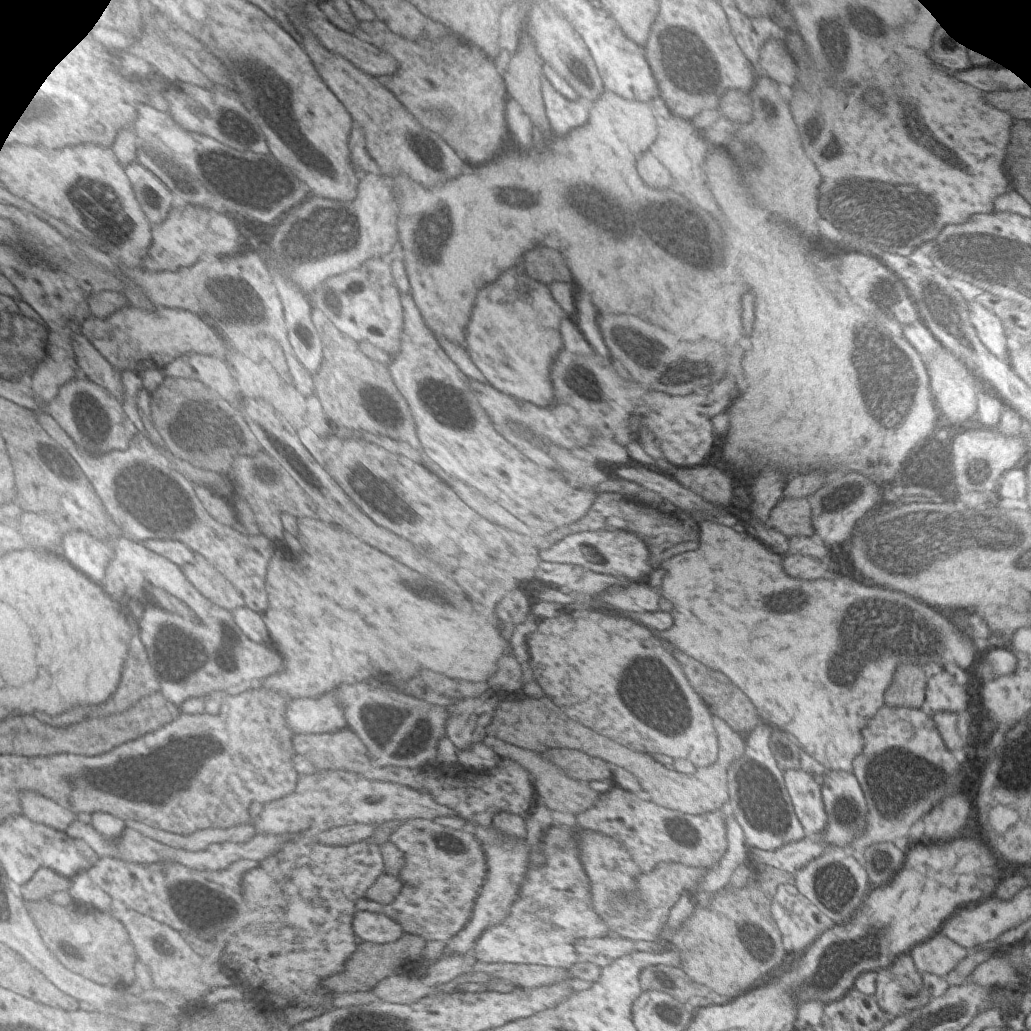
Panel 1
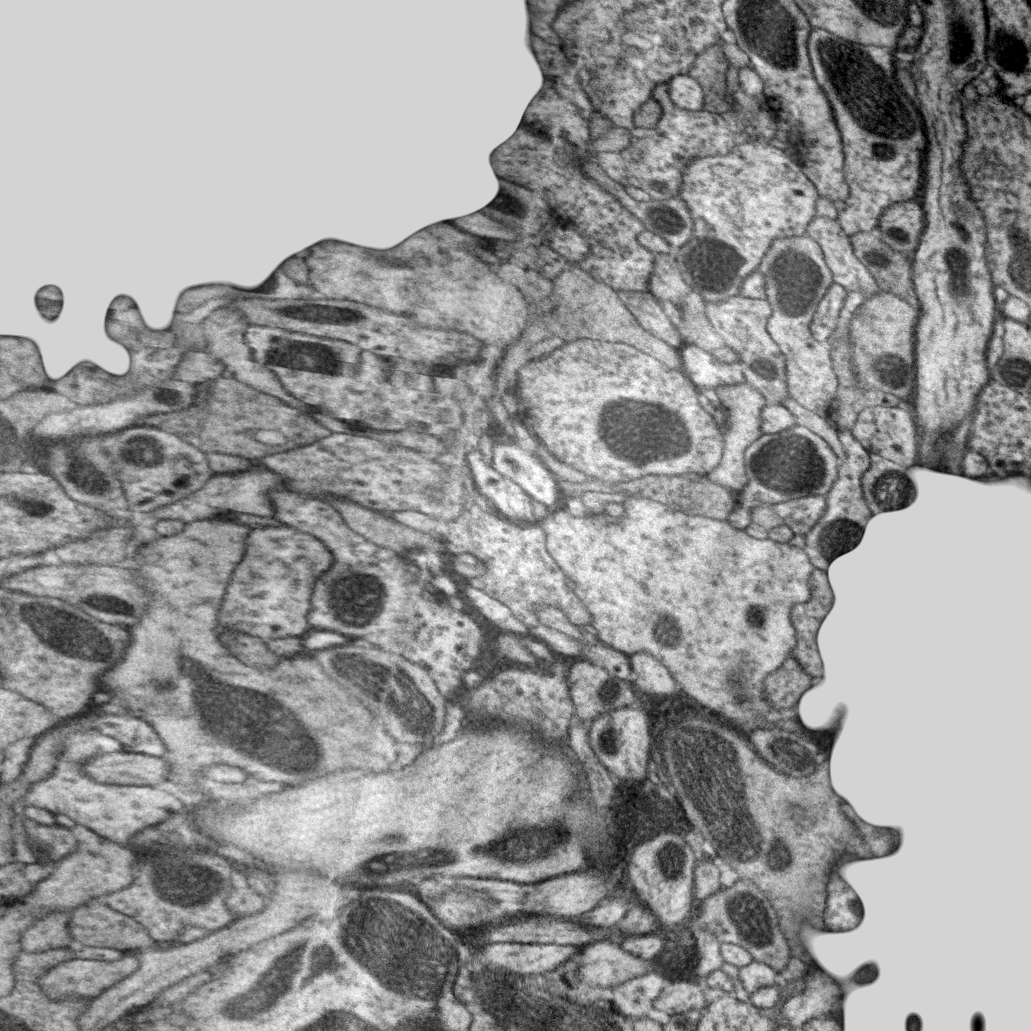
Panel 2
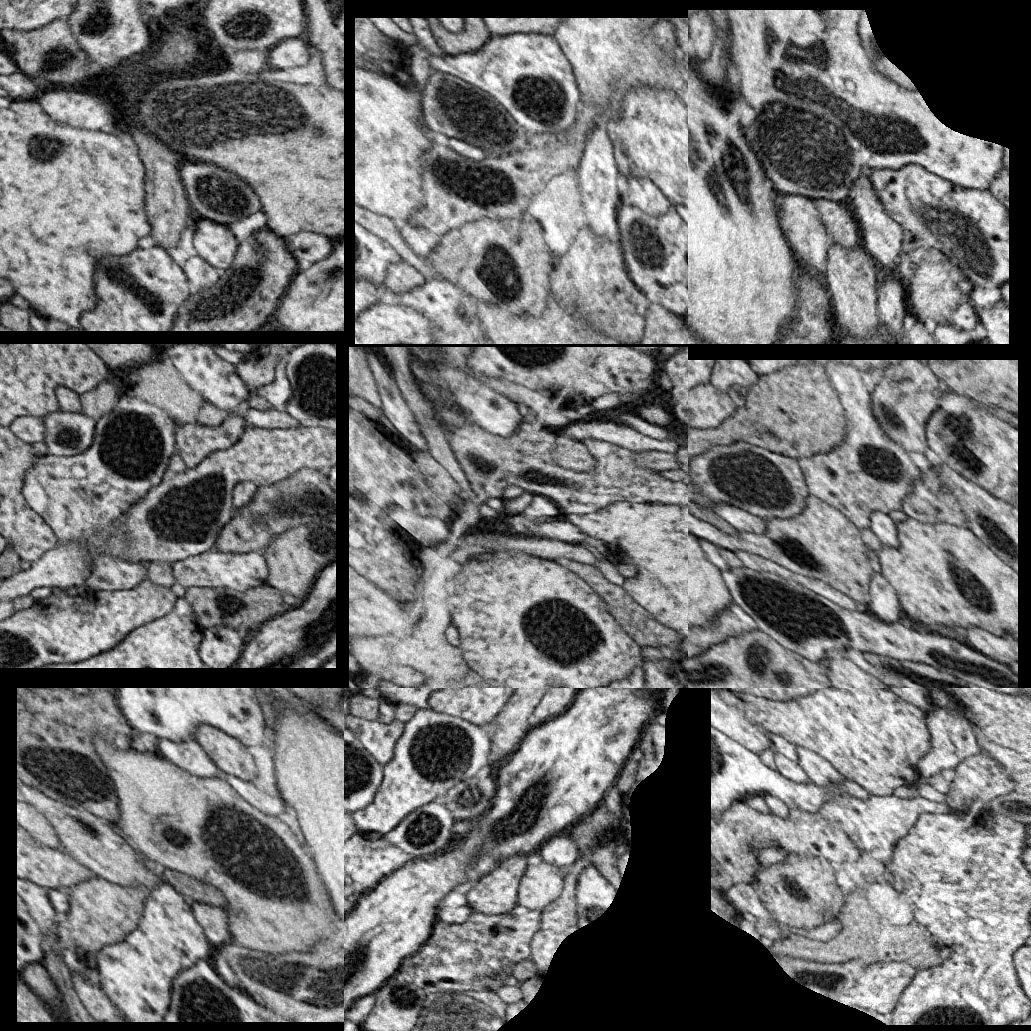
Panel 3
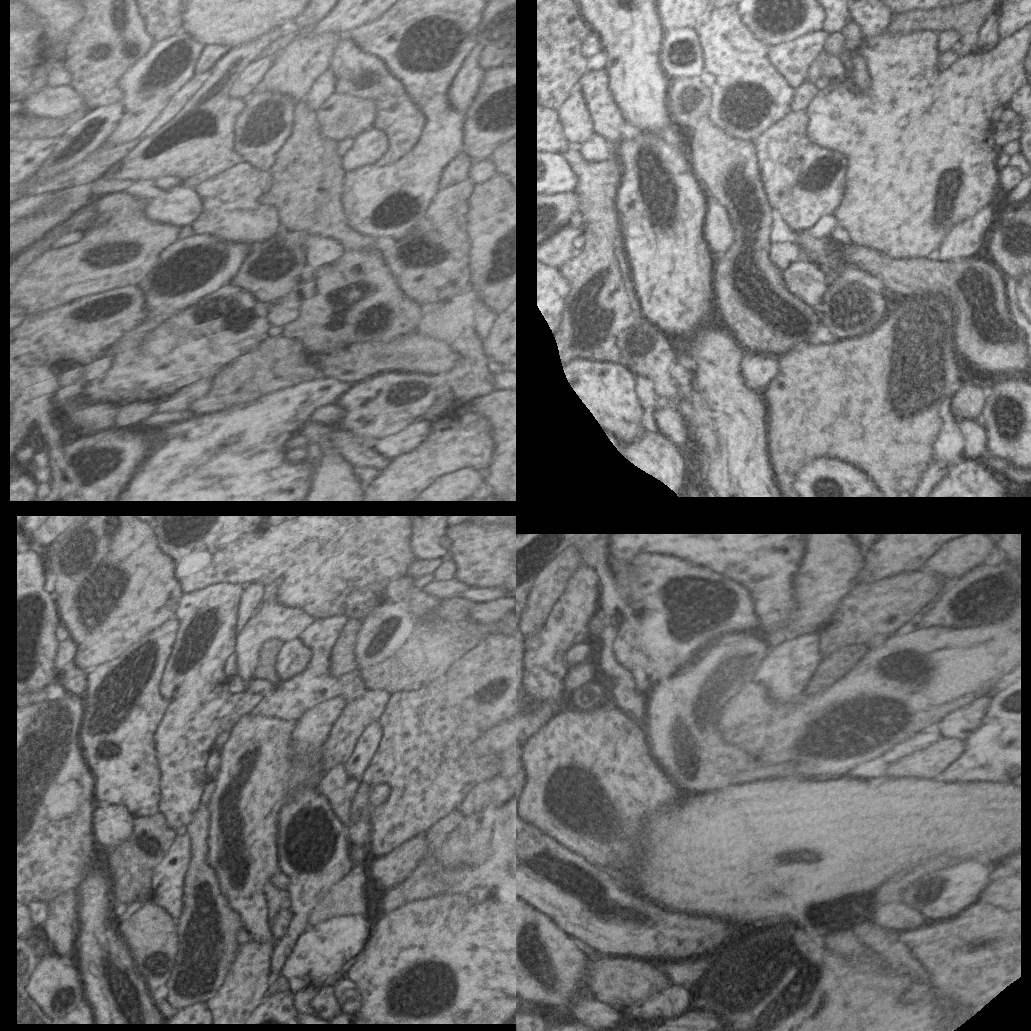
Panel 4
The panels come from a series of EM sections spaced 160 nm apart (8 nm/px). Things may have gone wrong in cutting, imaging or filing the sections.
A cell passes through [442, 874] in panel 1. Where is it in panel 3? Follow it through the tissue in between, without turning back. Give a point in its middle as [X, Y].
[2, 462]

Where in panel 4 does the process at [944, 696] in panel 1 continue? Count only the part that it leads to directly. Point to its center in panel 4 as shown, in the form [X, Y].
[807, 280]

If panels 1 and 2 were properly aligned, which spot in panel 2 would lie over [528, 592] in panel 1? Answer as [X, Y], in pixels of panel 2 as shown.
[498, 409]

